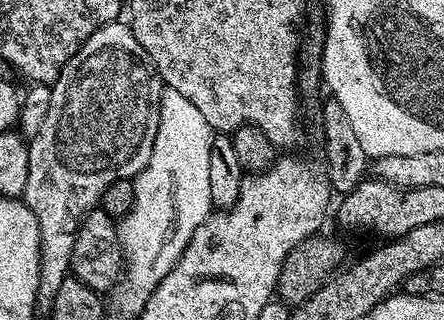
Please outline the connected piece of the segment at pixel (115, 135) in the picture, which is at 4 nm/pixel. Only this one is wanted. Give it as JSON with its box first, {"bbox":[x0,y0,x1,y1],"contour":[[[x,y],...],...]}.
{"bbox":[23,23,163,302],"contour":[[[128,23],[105,24],[61,68],[53,81],[51,106],[47,118],[39,126],[39,134],[29,140],[29,169],[23,197],[25,204],[41,227],[41,273],[39,274],[38,301],[52,302],[55,290],[70,275],[71,250],[81,219],[90,208],[100,205],[103,190],[117,180],[132,181],[151,162],[155,134],[159,130],[159,110],[163,85],[153,59],[139,46]]]}

